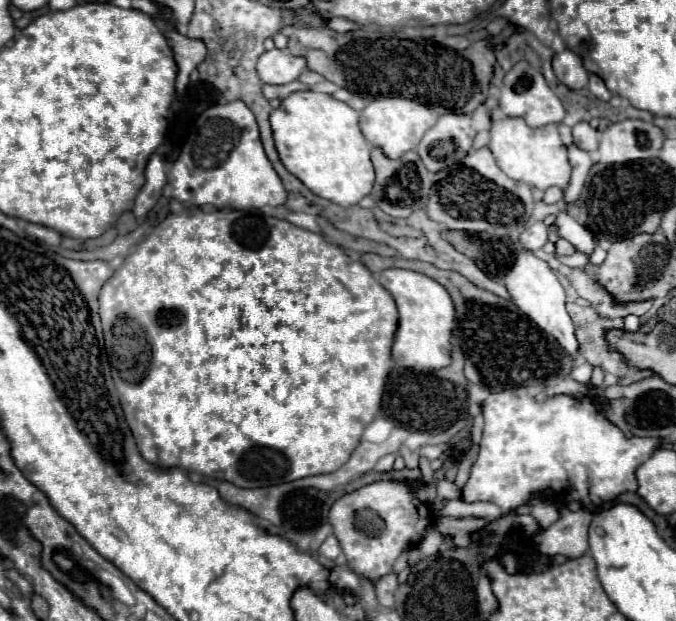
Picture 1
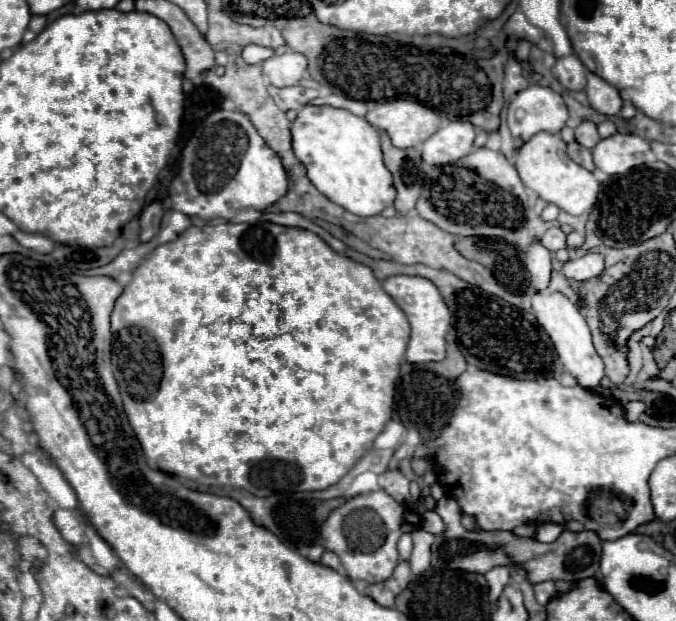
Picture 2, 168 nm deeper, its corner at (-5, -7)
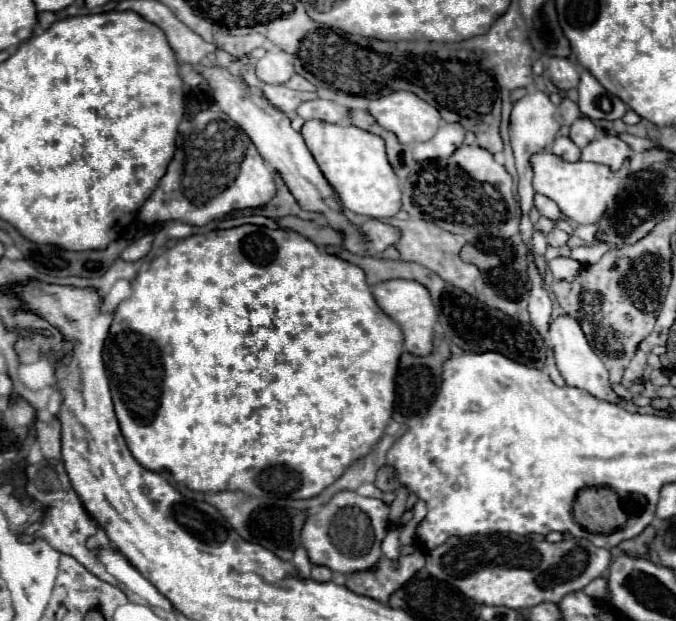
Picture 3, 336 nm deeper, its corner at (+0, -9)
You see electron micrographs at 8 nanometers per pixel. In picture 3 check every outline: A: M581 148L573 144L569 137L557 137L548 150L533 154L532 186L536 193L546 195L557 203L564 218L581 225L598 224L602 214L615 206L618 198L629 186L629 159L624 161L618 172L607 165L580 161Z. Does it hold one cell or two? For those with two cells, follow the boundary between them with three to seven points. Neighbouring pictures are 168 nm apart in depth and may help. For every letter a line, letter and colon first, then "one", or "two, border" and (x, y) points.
A: two, border (548, 151), (557, 154), (567, 161), (579, 160)

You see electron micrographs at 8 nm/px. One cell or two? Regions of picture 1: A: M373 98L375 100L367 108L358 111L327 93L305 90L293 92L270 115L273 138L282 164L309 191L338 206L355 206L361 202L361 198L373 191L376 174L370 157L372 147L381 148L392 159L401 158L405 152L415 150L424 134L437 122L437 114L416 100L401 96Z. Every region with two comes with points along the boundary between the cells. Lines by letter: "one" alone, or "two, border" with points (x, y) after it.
A: two, border (360, 111), (358, 119), (360, 132), (372, 146)

